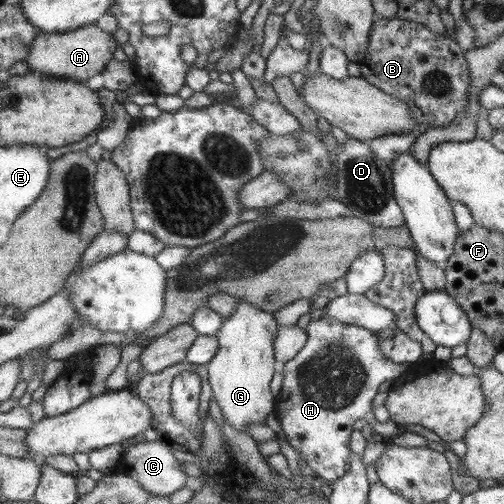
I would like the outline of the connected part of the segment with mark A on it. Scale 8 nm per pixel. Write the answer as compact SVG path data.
M95 24L86 25L67 33L45 34L39 33L30 46L29 54L23 61L31 74L44 74L45 76L71 81L85 82L94 74L101 73L113 58L113 48L117 46L112 34L108 34Z

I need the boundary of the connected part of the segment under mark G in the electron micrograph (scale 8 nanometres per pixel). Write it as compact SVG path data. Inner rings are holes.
M237 299L237 306L233 312L229 312L227 318L221 319L221 326L215 332L217 339L217 352L207 363L207 375L209 376L210 390L213 391L215 402L221 409L223 421L230 424L233 430L247 434L246 424L263 424L265 416L273 410L273 394L269 392L269 382L273 376L273 338L277 332L277 324L273 320L273 313L259 310L251 304Z

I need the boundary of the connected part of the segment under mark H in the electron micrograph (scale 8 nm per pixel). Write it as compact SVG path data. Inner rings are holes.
M320 315L320 317L314 316L314 318L308 322L308 325L304 330L306 332L305 344L303 344L303 346L299 349L299 352L297 352L290 361L284 362L283 382L281 384L281 389L276 395L278 404L276 405L275 417L277 417L281 425L281 429L283 431L283 435L285 435L287 443L293 447L297 456L304 461L304 464L314 471L315 476L321 478L321 482L324 483L336 480L344 475L345 460L347 460L347 456L349 456L349 450L347 450L347 438L349 438L349 434L351 434L351 430L353 430L353 422L363 419L363 416L373 416L373 414L371 414L371 398L375 396L375 392L377 392L379 384L381 384L381 382L385 382L387 378L391 378L392 380L396 379L397 376L401 375L401 372L406 370L408 364L393 364L393 362L383 357L383 354L379 351L379 342L377 342L377 337L375 337L370 330L361 328L357 325L342 323L337 321L337 319L329 319L329 317L323 317Z

